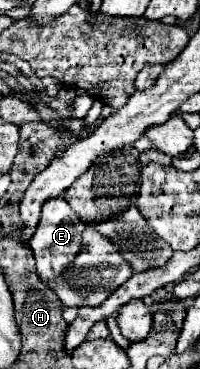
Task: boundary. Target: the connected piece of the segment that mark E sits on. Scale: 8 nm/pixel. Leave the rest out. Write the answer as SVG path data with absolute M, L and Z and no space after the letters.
M56 196L56 198L50 198L48 202L44 202L36 232L32 234L32 238L28 242L34 252L36 272L40 278L44 278L48 282L56 282L68 270L68 266L74 262L74 258L82 250L82 232L84 232L84 224L74 214L74 210L64 200L64 196Z

